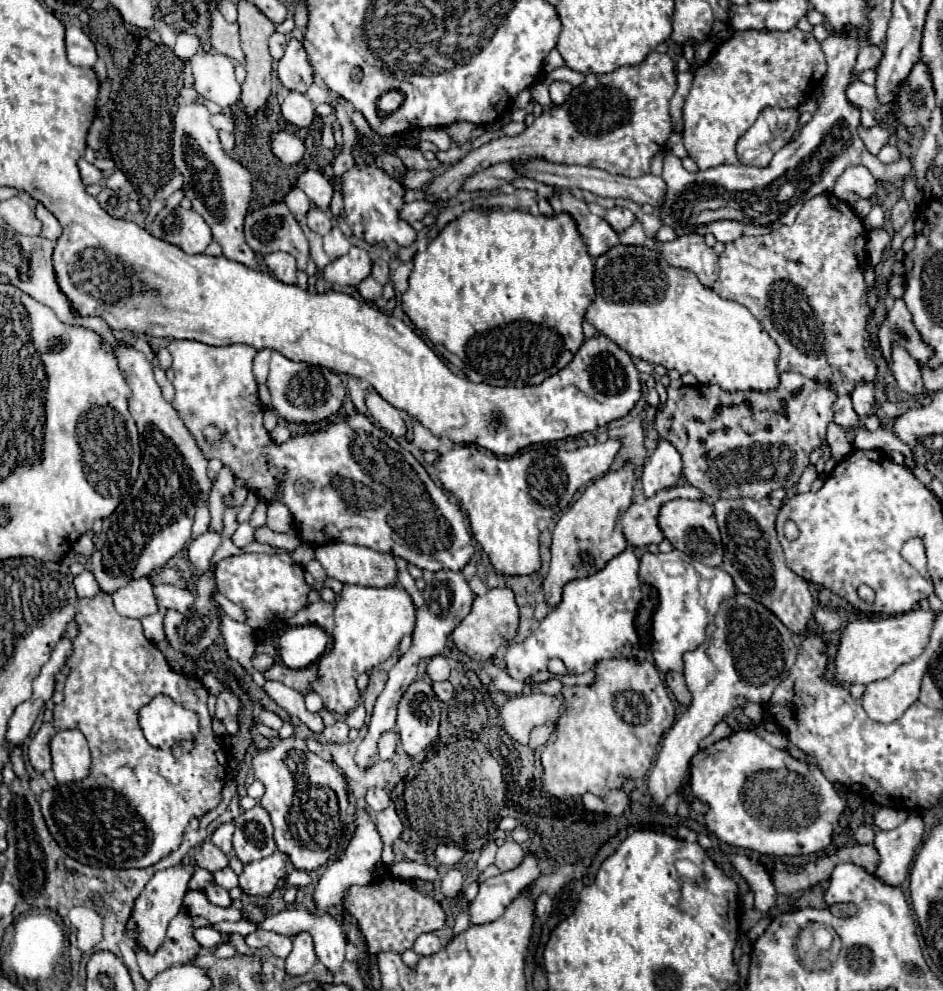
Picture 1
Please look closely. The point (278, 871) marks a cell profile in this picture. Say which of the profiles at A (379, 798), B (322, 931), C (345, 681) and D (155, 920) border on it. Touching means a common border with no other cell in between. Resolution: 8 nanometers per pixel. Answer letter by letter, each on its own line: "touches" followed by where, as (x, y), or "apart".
A: apart
B: apart
C: apart
D: apart

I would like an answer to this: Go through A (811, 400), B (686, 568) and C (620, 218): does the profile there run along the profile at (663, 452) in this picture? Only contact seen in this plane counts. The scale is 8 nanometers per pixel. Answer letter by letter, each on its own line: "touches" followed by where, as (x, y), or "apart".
A: touches (677, 451)
B: apart
C: apart

